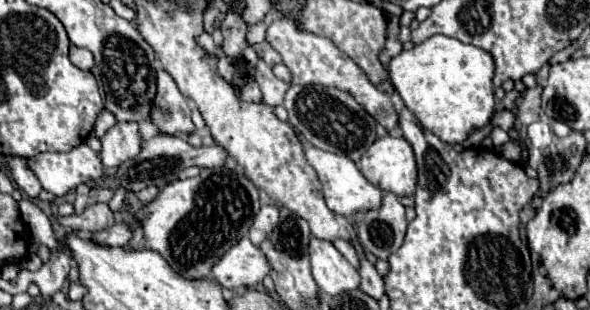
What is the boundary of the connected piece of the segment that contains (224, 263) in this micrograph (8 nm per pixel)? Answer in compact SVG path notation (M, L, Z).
M248 237L240 239L234 247L230 247L212 267L214 277L222 283L222 287L230 291L242 289L242 285L252 287L262 283L268 271L270 267L266 263L266 257L258 251L256 245L252 245Z

